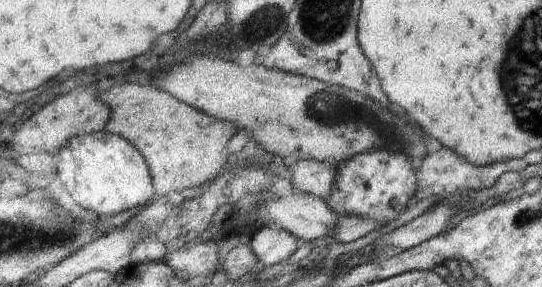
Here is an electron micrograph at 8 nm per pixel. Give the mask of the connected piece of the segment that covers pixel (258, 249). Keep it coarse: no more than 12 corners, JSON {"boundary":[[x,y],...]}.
{"boundary":[[258,227],[246,241],[261,264],[286,263],[302,242],[290,231]]}

